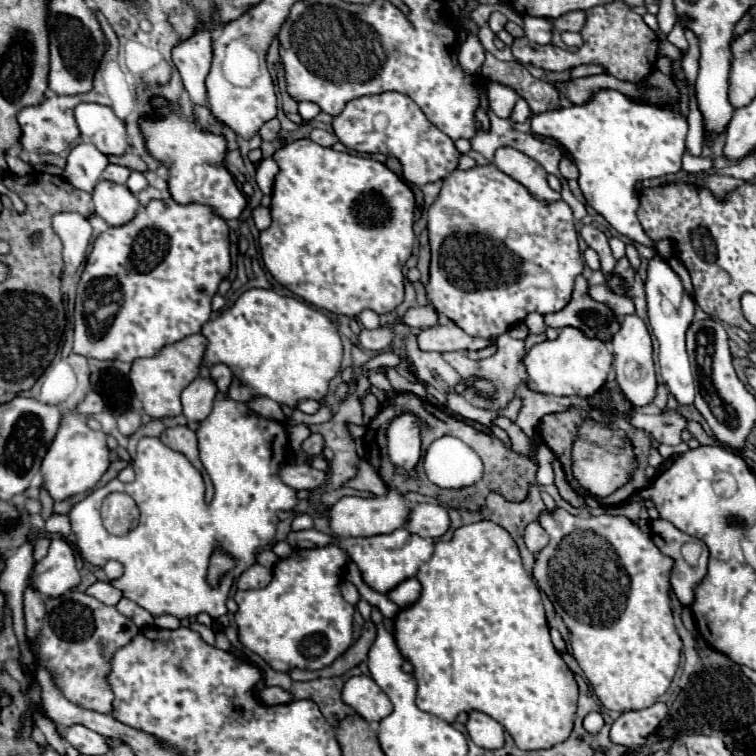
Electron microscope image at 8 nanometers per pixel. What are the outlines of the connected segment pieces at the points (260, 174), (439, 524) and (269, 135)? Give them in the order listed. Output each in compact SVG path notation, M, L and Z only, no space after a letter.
M272 158L268 160L262 160L258 166L256 166L256 182L258 182L258 188L264 192L264 194L270 194L272 192L272 184L274 184L274 176L278 174L278 166L274 164Z
M418 504L410 512L410 520L406 522L406 528L422 538L440 538L450 528L450 516L444 506L432 506L432 504Z
M274 118L274 120L268 120L262 128L260 128L260 136L262 136L262 140L266 140L266 142L272 142L276 136L278 136L278 132L280 132L280 122L278 122L278 118Z

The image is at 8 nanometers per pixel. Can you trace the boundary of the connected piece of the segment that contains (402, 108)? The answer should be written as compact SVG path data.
M384 92L378 96L362 96L350 100L334 118L332 128L338 140L350 150L362 154L380 152L398 158L398 162L402 164L402 178L408 184L416 186L446 178L458 168L458 160L462 156L456 150L454 142L428 122L418 104L414 104L414 100L400 92Z

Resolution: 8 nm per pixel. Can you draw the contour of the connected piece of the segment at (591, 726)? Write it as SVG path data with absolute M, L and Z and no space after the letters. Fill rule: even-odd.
M592 712L592 714L588 714L586 718L584 718L584 722L582 722L582 726L584 726L584 730L588 732L588 734L598 734L600 732L600 728L604 726L604 720L602 720L602 716L598 714L598 712Z

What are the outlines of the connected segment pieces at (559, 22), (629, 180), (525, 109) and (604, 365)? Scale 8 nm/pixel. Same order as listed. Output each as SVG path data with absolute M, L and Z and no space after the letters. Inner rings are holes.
M576 10L576 12L568 12L566 16L560 16L556 20L552 20L554 28L558 30L572 30L572 32L580 32L584 28L586 22L586 12Z
M602 92L590 104L552 110L532 118L532 132L560 142L578 166L578 186L586 202L606 218L606 222L634 244L656 250L642 226L638 224L638 192L636 184L644 178L658 178L674 174L682 168L682 154L686 152L688 122L674 112L650 108L626 100L620 92Z
M520 98L518 104L514 106L514 112L510 116L510 122L524 122L524 120L528 120L528 116L530 116L530 106L526 104L524 98Z
M562 328L556 340L544 340L530 348L522 358L526 366L526 384L530 390L552 396L592 396L604 382L612 368L608 344L582 336L576 328Z

